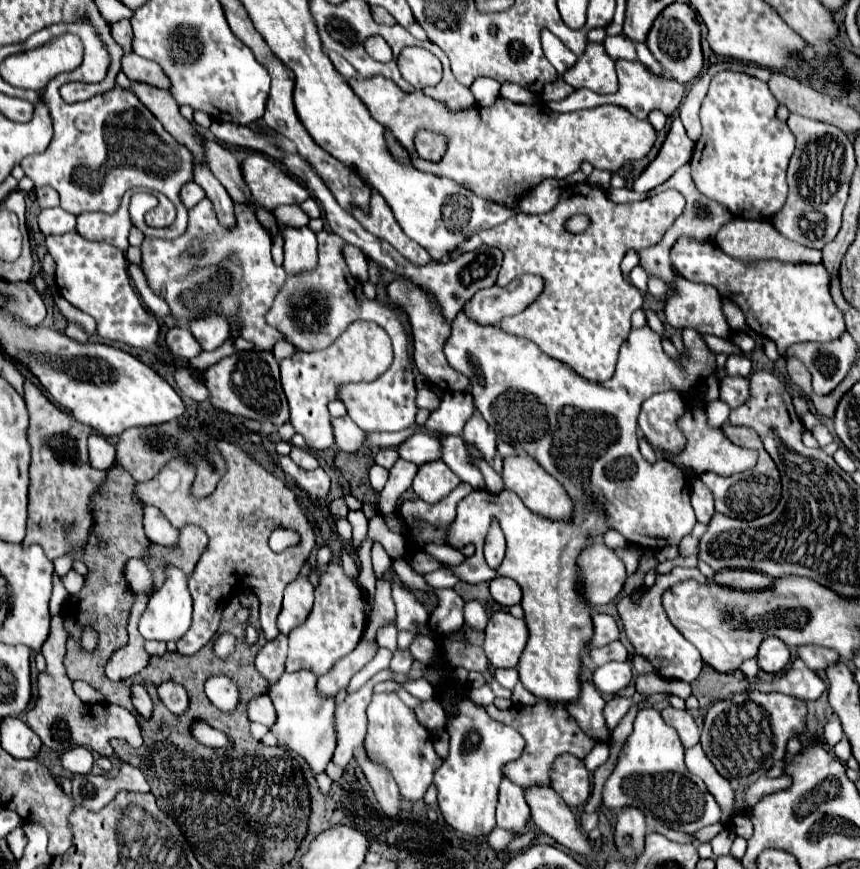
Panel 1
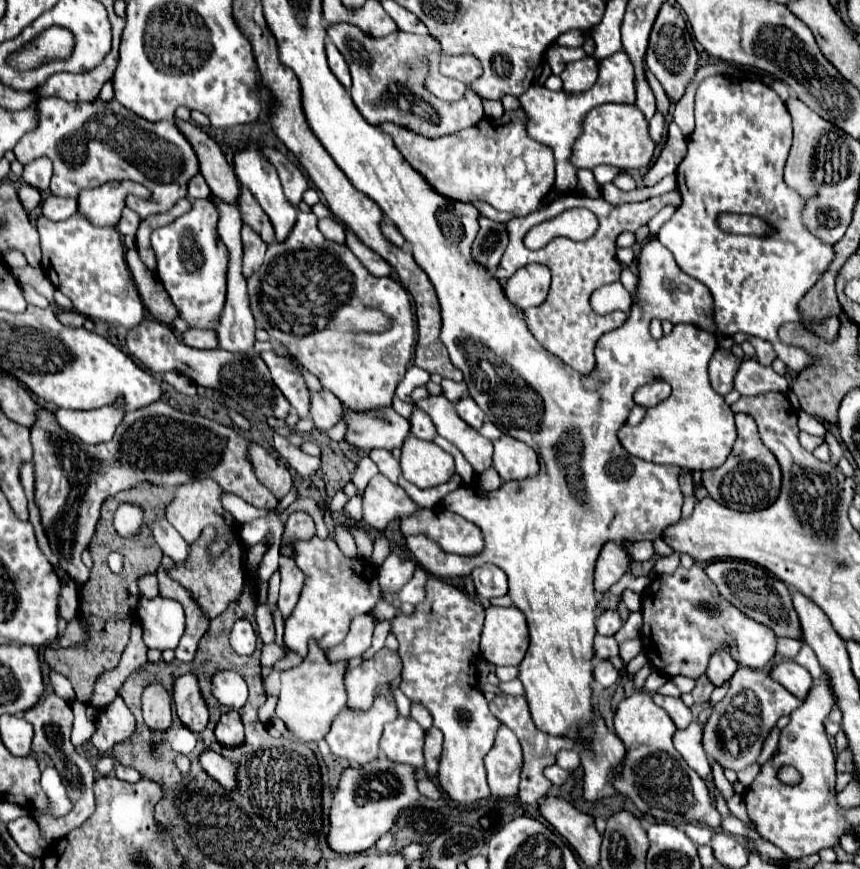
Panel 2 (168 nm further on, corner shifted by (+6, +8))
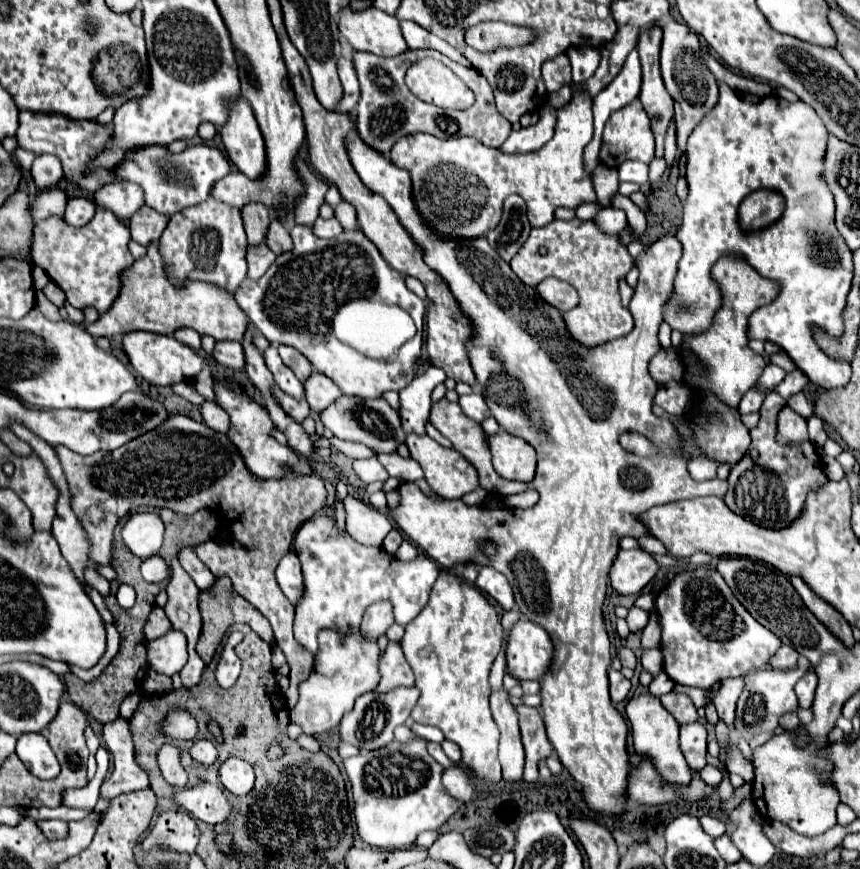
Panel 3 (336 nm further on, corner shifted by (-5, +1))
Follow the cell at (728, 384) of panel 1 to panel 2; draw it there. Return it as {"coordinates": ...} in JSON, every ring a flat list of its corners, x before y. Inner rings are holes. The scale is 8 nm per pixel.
{"coordinates":[[745,359,737,371,735,389,741,395,761,395,767,391,787,393,789,383,785,377,777,375,773,367,765,367,755,359]]}

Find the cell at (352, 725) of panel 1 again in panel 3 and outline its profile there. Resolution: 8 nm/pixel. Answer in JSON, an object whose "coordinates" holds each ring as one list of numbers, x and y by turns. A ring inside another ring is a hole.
{"coordinates":[[388,644,384,658,380,660,380,684,376,692,388,692,398,686,414,684,414,674,406,662,400,644]]}

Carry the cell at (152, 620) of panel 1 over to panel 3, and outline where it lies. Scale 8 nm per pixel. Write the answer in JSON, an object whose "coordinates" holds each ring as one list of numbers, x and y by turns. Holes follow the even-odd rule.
{"coordinates":[[168,630,168,634,148,642,148,666,160,674,176,674,188,660,186,640,182,632]]}

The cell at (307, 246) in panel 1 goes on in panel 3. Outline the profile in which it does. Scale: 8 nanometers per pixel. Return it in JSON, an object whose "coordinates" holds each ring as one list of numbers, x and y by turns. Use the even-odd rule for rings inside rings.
{"coordinates":[[242,98,238,100,232,110,230,110,230,120,224,128,218,128,220,136,222,136,222,142,226,146,226,152,228,152,228,158,232,160,232,164,248,178,252,180,260,180,268,168,268,158,266,158,266,148,264,148,264,136,258,128,258,122,254,118,254,112,250,108,250,104]]}

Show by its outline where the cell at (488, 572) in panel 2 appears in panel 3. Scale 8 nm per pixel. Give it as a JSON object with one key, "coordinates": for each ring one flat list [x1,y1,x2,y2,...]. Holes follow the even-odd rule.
{"coordinates":[[492,566,480,568,480,574,476,578,476,586,486,592,490,598,494,598,504,610,512,610,514,606,514,592,512,586,508,584,506,576,494,570]]}

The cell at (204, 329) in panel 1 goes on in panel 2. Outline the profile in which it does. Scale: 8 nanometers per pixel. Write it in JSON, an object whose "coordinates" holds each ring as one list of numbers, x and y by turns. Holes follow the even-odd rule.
{"coordinates":[[193,199,191,211,151,233,157,257,157,277,179,307,181,317,197,329,213,329,225,305,225,275,229,251,217,235,219,211,209,199]]}

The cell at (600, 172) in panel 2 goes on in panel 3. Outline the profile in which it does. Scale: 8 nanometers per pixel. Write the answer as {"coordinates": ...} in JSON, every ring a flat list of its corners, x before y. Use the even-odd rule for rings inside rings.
{"coordinates":[[626,160,618,168,618,178,620,178,620,182,646,184,648,182,648,164,638,162,638,160]]}

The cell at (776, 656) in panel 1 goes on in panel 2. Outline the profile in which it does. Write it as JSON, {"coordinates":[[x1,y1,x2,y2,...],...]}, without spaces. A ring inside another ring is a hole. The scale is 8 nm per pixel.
{"coordinates":[[697,563,691,569,679,567,673,575,655,577,653,583,649,585,649,589,645,589,641,613,643,613,643,631,641,631,643,649,645,649,653,669,663,673,665,677,685,675,685,677,691,677,691,679,699,679,705,673,711,655,715,651,723,649,723,647,729,649,729,655,739,665,753,667,753,669,763,669,775,655,775,643,777,643,775,633,767,625,761,625,757,621,749,619,737,607,733,607,717,591,715,583,707,577,705,569,701,565,697,565]]}

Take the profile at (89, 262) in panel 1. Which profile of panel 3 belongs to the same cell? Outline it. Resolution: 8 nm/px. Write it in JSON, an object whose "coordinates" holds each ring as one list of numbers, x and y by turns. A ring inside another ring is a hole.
{"coordinates":[[98,208,94,218,82,228,72,228,68,222,56,216,38,222,34,228,32,258,34,264,40,266,66,292,66,300,74,308,94,306,98,314,104,314,120,296,122,272,134,262,128,242,128,226,112,212]]}

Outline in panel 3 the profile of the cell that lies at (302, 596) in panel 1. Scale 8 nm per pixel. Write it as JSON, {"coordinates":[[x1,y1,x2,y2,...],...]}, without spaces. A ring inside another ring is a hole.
{"coordinates":[[288,552,278,568,276,568,276,580,278,586,282,588,284,596,290,600,292,606,296,606,300,602,300,594,304,594,304,576,302,576,302,568,300,568,300,560,294,552]]}

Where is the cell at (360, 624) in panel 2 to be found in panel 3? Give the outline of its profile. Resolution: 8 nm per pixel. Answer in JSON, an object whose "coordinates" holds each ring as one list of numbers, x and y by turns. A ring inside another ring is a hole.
{"coordinates":[[378,602,378,604,372,604,366,612,364,612,364,618,362,618,362,636,364,640,376,640,378,636,382,636,388,626,394,624,394,618,392,618,392,606,388,602]]}

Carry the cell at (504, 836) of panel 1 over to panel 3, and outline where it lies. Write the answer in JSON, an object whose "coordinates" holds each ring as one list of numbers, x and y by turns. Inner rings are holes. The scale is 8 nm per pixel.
{"coordinates":[[520,704,516,706,518,718,520,718,520,732,522,732,522,744,526,750,526,768,524,768,524,780,528,784,538,782,538,764,542,760,548,760,554,754,554,748,546,736,544,722,538,708]]}

